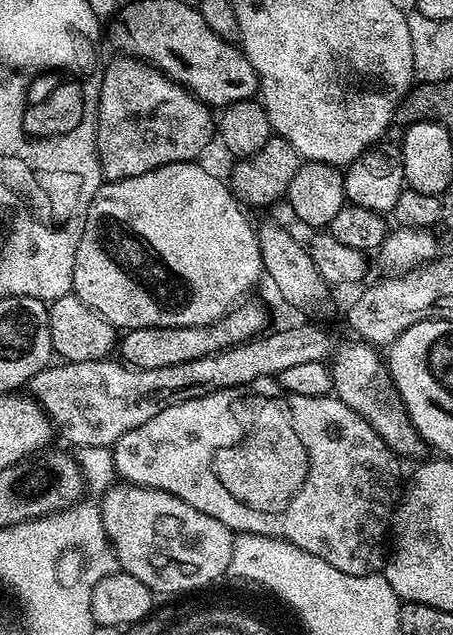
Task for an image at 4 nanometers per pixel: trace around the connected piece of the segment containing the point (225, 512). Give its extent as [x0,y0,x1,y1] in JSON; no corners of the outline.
[112,378,400,576]

